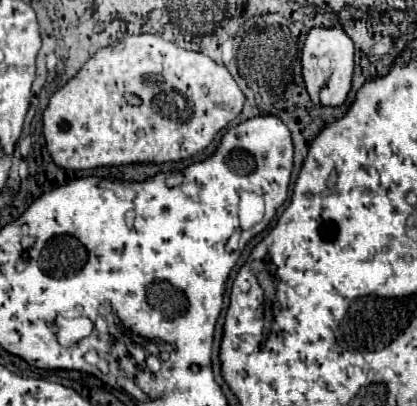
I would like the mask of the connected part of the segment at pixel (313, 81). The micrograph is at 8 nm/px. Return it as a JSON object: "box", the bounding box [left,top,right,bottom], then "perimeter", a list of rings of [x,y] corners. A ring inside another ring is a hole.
{"box":[302,26,354,106],"perimeter":[[[316,26],[306,34],[302,48],[302,78],[314,104],[318,106],[340,106],[352,86],[354,72],[354,42],[342,26]]]}

